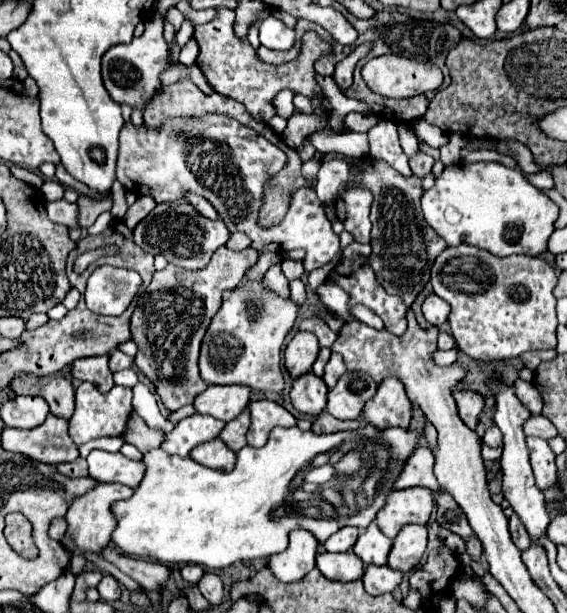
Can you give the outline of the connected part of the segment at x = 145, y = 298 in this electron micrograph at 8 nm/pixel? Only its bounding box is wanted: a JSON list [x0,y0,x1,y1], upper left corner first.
[130,247,258,411]

